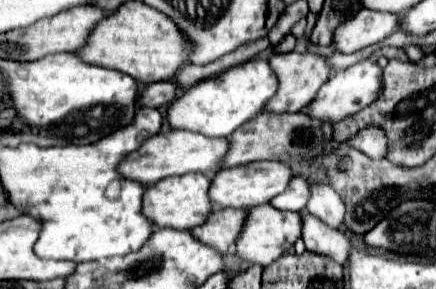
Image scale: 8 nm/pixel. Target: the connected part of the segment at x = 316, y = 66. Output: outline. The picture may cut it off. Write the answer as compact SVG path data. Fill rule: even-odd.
M288 52L288 54L274 54L270 60L272 72L276 74L276 78L280 80L280 88L276 90L276 94L268 100L268 106L264 110L272 110L276 114L282 112L296 112L302 110L304 106L308 106L314 96L318 94L320 86L328 80L330 76L330 66L326 62L324 56L316 56L310 52Z

